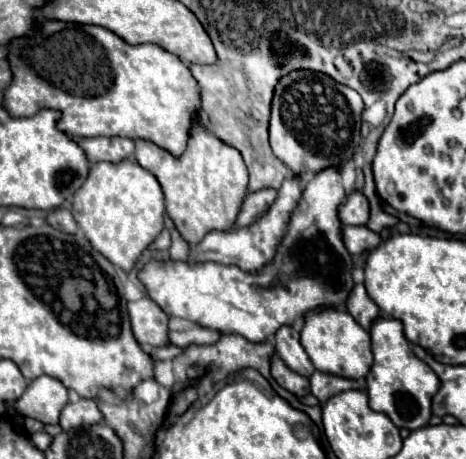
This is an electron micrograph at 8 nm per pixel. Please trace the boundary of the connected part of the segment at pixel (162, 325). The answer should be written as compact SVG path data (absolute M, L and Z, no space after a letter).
M142 298L128 302L128 312L132 320L132 332L142 346L168 346L168 314L152 302L152 298Z

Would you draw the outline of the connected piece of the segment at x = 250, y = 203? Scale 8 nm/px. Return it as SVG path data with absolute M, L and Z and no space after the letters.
M266 188L266 190L258 190L254 194L248 194L244 204L242 204L242 210L240 210L240 216L236 220L236 226L248 226L248 222L256 222L256 218L260 218L260 214L266 214L268 212L268 206L272 206L272 202L276 200L276 190L272 188Z

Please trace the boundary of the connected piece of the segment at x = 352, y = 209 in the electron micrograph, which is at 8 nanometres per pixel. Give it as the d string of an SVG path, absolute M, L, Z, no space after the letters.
M352 192L346 202L338 208L342 224L366 224L368 222L368 200L362 192Z

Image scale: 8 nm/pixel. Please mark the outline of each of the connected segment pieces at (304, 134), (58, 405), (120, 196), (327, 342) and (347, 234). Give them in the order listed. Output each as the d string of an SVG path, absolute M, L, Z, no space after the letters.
M292 70L290 74L282 76L276 84L272 96L272 110L270 110L270 146L274 154L294 172L320 172L328 166L344 166L344 162L354 154L354 148L360 146L360 124L362 124L362 98L348 86L338 84L330 76L314 70Z
M40 376L28 384L28 390L14 400L18 412L40 420L42 424L58 424L60 410L70 402L64 384L52 376Z
M126 160L120 164L94 164L82 188L74 194L72 214L84 230L88 242L114 266L130 272L140 260L142 252L164 230L166 208L158 180L136 160Z
M318 306L316 310L310 310L304 316L300 342L306 354L312 358L314 368L318 368L320 372L360 380L368 374L372 366L370 334L346 310L332 308L332 306Z
M342 226L342 242L352 256L372 250L380 244L380 236L366 226Z

